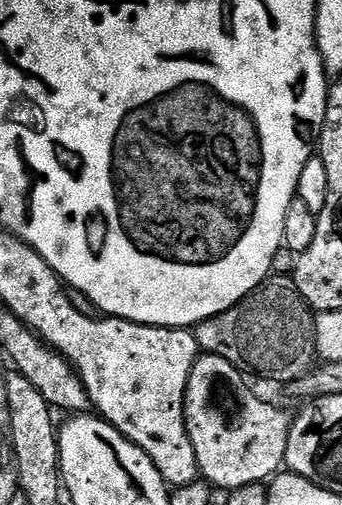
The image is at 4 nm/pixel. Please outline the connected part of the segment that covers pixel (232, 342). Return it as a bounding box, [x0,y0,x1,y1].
[194,279,316,386]

